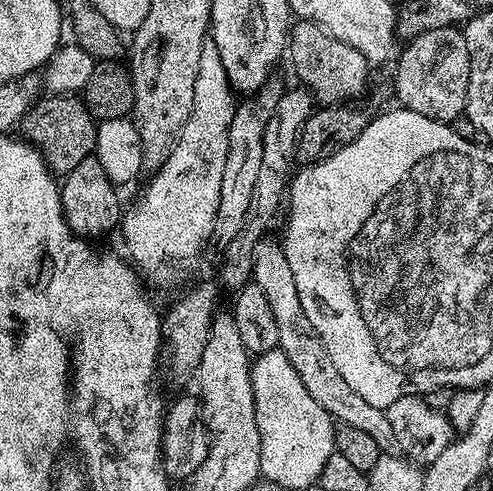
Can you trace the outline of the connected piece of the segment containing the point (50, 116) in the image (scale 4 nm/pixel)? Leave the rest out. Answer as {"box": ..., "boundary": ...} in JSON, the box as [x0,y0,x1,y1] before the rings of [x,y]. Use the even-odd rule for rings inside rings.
{"box":[18,93,98,175],"boundary":[[[71,93],[44,95],[24,113],[18,129],[23,140],[33,144],[44,154],[44,162],[53,174],[63,175],[74,171],[82,159],[96,152],[98,122],[92,112],[84,106],[79,96]]]}

